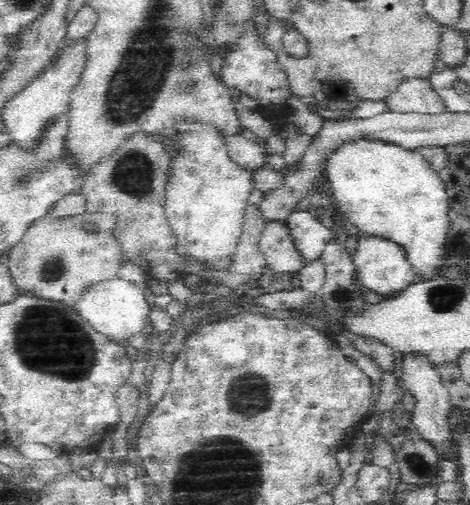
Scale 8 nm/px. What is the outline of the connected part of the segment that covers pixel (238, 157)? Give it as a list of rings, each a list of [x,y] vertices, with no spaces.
[[[241,133],[225,136],[225,141],[228,147],[228,157],[236,165],[253,172],[266,165],[267,155],[265,155],[263,143],[247,139]]]

